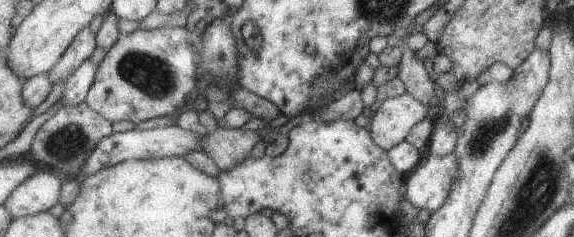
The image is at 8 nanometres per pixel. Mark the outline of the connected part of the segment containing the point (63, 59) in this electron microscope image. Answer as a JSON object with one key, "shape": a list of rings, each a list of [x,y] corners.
{"shape":[[[90,25],[83,26],[66,49],[66,52],[58,59],[58,62],[49,70],[53,85],[58,80],[65,80],[94,52],[95,35]]]}

